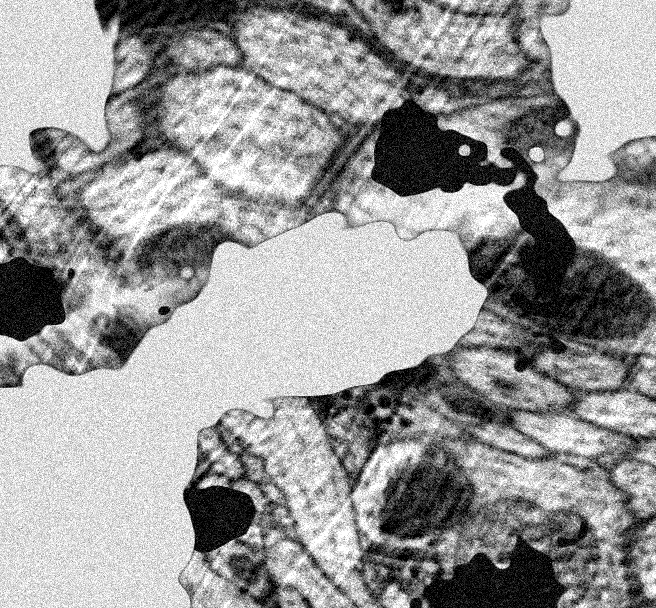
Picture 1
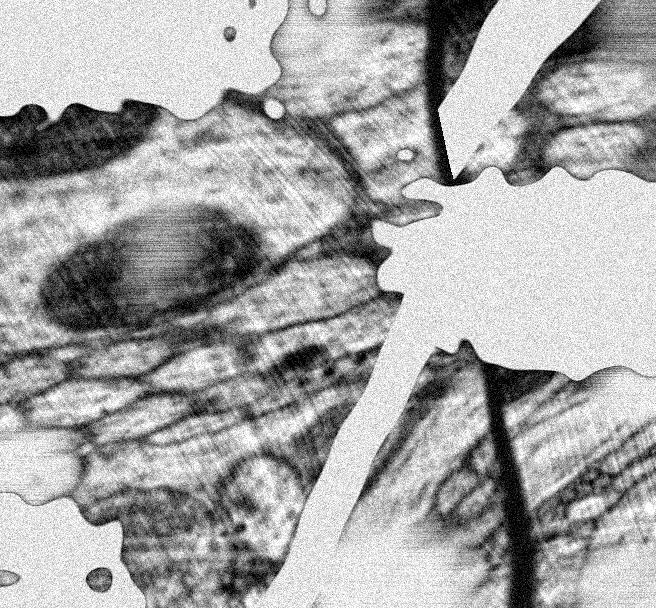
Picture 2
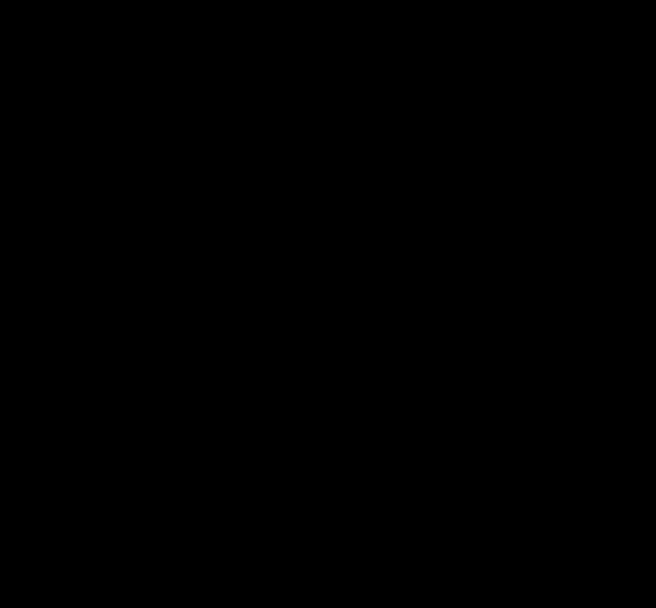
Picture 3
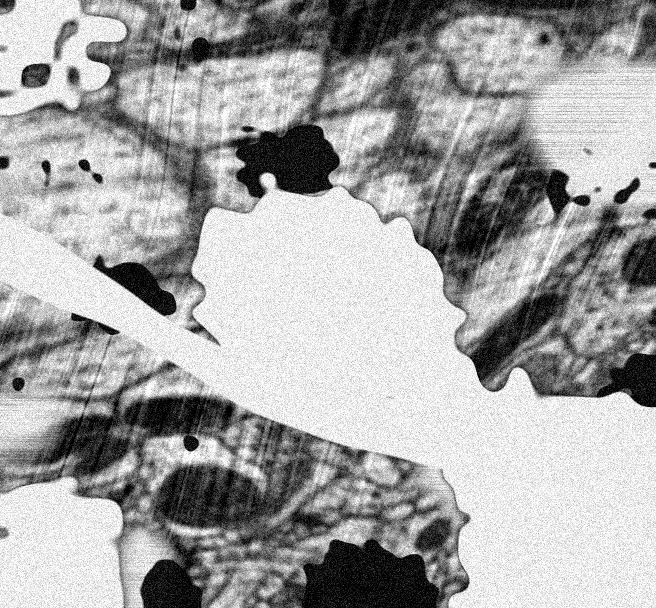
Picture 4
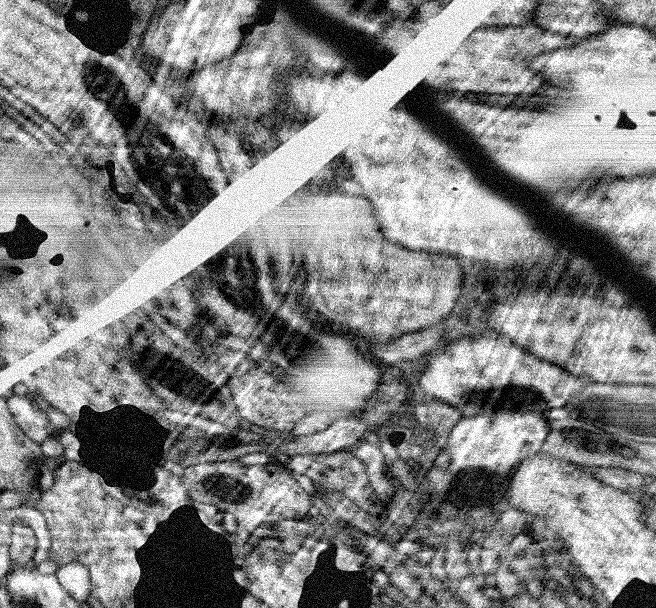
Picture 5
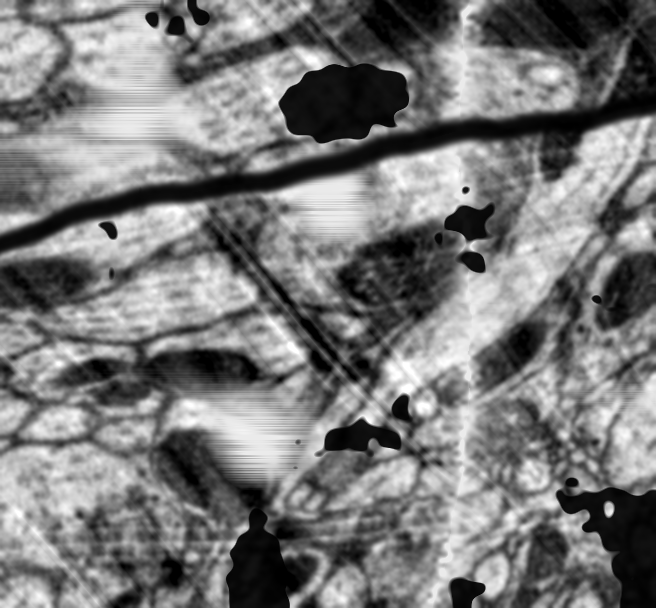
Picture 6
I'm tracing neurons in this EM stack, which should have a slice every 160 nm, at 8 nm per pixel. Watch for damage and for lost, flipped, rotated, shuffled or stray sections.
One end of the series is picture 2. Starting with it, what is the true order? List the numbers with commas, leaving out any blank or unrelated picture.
2, 1, 6, 4, 5

